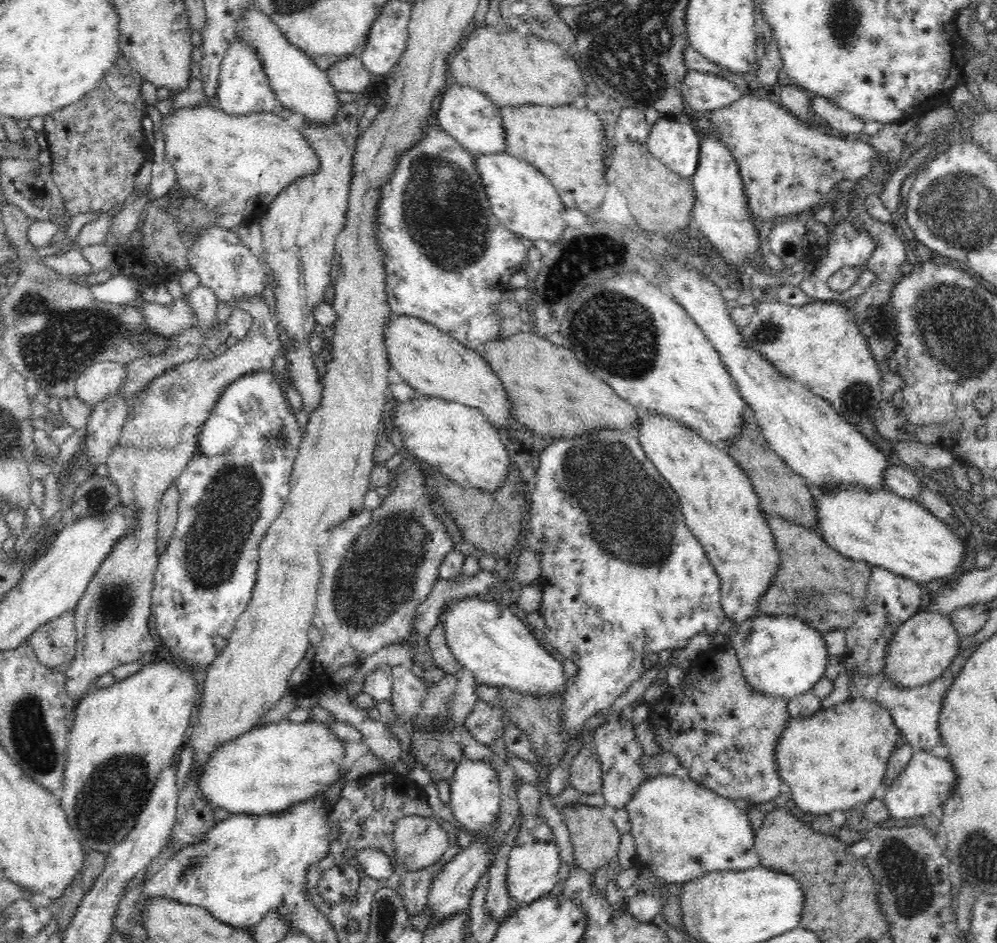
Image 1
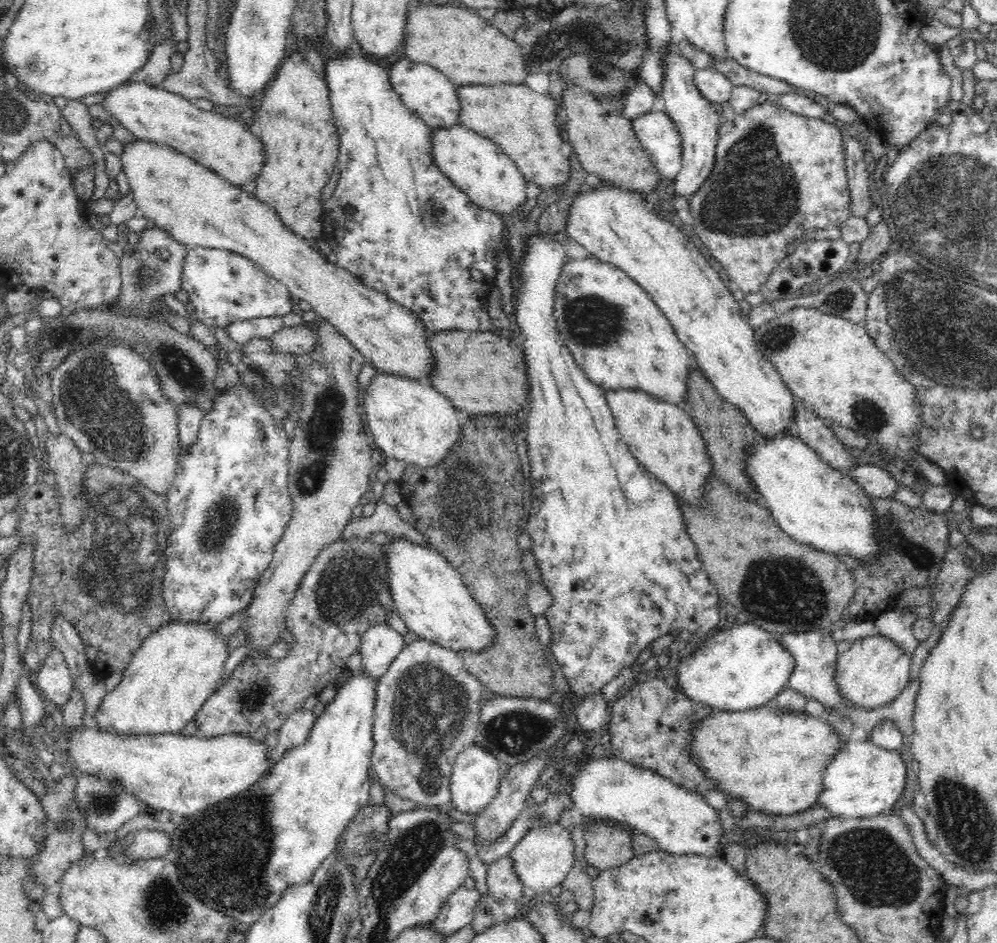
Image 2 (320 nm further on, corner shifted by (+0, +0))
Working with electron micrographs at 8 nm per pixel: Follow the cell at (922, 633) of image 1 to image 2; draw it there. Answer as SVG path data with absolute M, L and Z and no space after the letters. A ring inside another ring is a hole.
M879 633L855 640L838 655L835 681L839 693L849 704L866 710L890 704L909 684L910 658L911 654Z

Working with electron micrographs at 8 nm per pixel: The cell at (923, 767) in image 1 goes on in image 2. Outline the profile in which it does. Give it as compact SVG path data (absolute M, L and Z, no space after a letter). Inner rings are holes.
M844 741L824 775L824 792L818 805L834 817L867 818L892 812L909 781L907 766L901 753L876 746L872 741Z

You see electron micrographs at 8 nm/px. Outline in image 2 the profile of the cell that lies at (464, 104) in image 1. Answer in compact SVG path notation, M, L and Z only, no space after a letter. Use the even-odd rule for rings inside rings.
M401 55L398 61L392 64L389 79L406 108L421 118L430 128L442 127L445 129L461 124L457 87L449 78L446 78L446 75L438 72L433 66L412 62L406 56Z

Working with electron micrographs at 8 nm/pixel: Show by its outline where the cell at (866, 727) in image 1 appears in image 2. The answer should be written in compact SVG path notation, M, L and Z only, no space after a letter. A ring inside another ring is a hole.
M769 703L762 706L757 706L756 709L746 709L742 711L721 711L714 709L711 715L705 716L701 721L698 721L696 726L691 730L691 758L697 762L698 766L701 766L702 770L705 770L705 775L718 784L718 791L726 795L726 799L738 798L750 807L750 811L761 811L766 815L792 815L800 813L806 808L810 808L820 800L820 794L824 792L824 775L827 771L827 766L833 761L833 756L837 753L839 746L842 744L840 735L828 725L828 722L824 718L812 717L808 715L806 711L792 712L789 710L783 710L776 705Z

